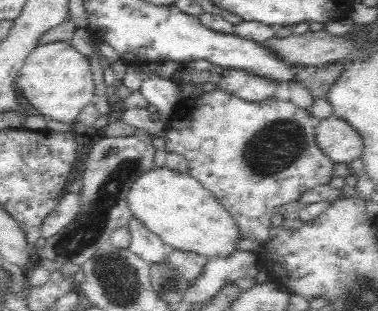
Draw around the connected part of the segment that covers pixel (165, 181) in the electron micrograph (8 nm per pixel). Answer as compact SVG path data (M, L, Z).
M152 166L150 170L135 177L128 190L127 204L134 219L172 248L195 252L211 259L228 256L235 251L234 244L241 239L232 215L187 172Z

